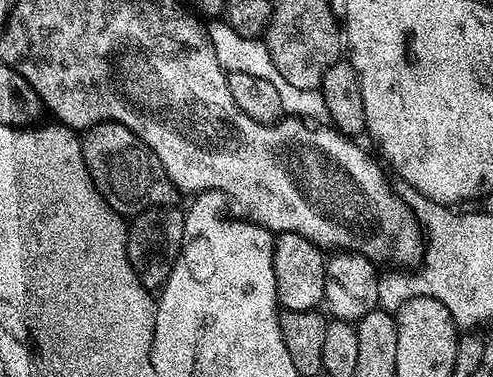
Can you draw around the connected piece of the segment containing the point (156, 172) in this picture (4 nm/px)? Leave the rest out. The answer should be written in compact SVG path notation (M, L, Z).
M99 123L87 128L80 140L86 169L102 197L118 214L125 217L141 215L151 207L171 207L177 202L175 185L166 177L162 161L126 125Z

